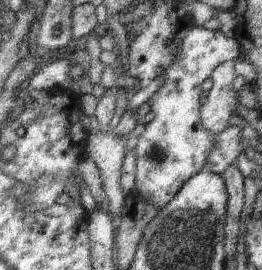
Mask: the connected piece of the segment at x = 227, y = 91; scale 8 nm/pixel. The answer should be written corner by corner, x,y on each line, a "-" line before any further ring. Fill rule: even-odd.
232,60
220,64
212,73
213,86
209,91
207,101
203,104
201,114
204,126
214,134
224,132
229,120
238,116
235,113
235,106
238,103
237,93
232,90
231,86
234,77

